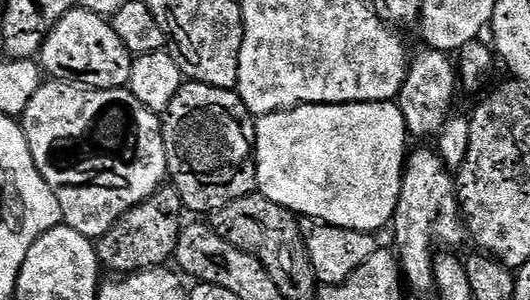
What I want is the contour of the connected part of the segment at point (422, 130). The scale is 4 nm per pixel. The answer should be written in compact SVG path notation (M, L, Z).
M423 50L419 57L410 61L407 77L401 86L397 103L405 118L405 126L412 137L438 137L448 120L452 119L451 107L455 104L457 88L457 64L446 52Z

